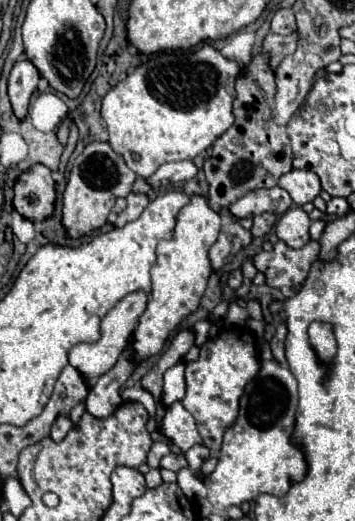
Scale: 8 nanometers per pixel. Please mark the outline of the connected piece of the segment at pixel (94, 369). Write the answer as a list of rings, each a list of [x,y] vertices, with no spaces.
[[[133,292],[129,296],[125,296],[121,302],[117,302],[115,308],[109,310],[109,314],[101,320],[101,340],[99,342],[93,342],[93,344],[75,344],[71,350],[69,350],[69,364],[73,368],[77,368],[87,386],[93,388],[93,384],[107,372],[115,366],[115,360],[119,358],[119,352],[123,352],[123,348],[129,344],[129,338],[133,334],[133,330],[137,328],[137,322],[139,322],[139,316],[143,314],[147,306],[147,296],[143,292]]]

